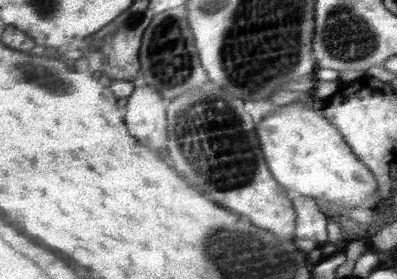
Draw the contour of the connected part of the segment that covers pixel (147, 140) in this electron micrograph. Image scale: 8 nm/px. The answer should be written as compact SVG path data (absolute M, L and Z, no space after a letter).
M147 84L128 97L127 124L131 132L147 146L161 148L168 140L167 104L156 88Z

